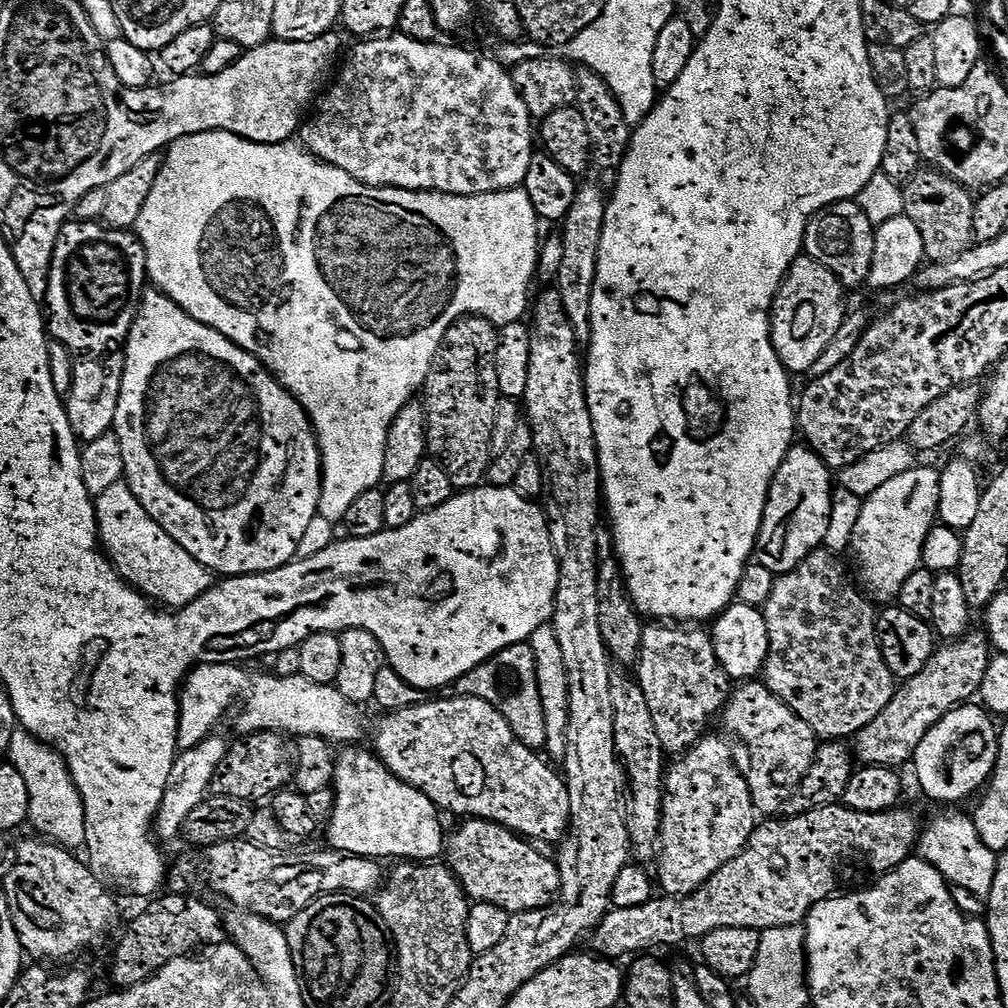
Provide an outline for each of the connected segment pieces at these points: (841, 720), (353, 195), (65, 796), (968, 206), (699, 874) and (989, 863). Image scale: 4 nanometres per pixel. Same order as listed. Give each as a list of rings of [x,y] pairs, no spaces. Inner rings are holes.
[[[823,546],[817,548],[794,570],[781,572],[773,579],[770,596],[762,605],[766,634],[768,635],[768,656],[764,660],[763,683],[768,685],[769,690],[787,708],[794,710],[794,714],[798,714],[798,718],[802,718],[802,722],[806,722],[806,726],[810,726],[810,730],[814,730],[817,737],[823,738],[825,741],[843,741],[845,738],[855,737],[856,733],[862,731],[867,724],[874,722],[874,718],[878,718],[882,714],[882,710],[886,710],[886,706],[892,701],[892,696],[896,693],[898,687],[891,668],[888,667],[888,663],[884,660],[884,650],[881,648],[878,639],[877,613],[872,613],[873,605],[868,597],[854,587],[846,568],[846,573],[844,573],[844,568],[840,565],[840,559],[841,557],[837,553],[829,552]]]
[[[203,132],[177,140],[167,149],[166,155],[168,157],[164,165],[159,165],[152,189],[134,225],[135,235],[144,245],[148,259],[147,279],[153,280],[156,283],[153,285],[170,297],[187,316],[193,316],[207,328],[218,330],[230,342],[258,358],[280,381],[280,385],[295,396],[312,423],[320,452],[328,452],[328,476],[378,476],[383,481],[383,452],[389,424],[399,410],[415,397],[412,396],[415,392],[417,395],[436,354],[436,347],[455,320],[461,316],[480,316],[489,325],[503,326],[523,321],[529,311],[528,283],[536,272],[536,251],[540,248],[542,221],[523,187],[477,196],[450,196],[450,206],[448,196],[444,204],[442,198],[436,198],[436,192],[411,192],[402,188],[402,236],[402,232],[392,232],[392,188],[372,188],[368,184],[355,183],[340,168],[316,159],[299,143],[252,144],[229,132]],[[404,208],[422,212],[434,220],[448,220],[450,216],[450,236],[454,238],[460,260],[454,260],[454,246],[440,226],[424,216],[420,218],[414,212],[404,212]]]
[[[16,730],[11,733],[6,756],[22,774],[28,791],[30,824],[41,832],[39,835],[64,846],[71,845],[71,840],[79,841],[84,835],[84,806],[60,753],[41,744],[29,732]]]
[[[917,170],[903,181],[903,215],[914,222],[922,236],[925,257],[929,261],[952,260],[974,244],[972,239],[972,206],[974,196],[939,170]]]
[[[713,734],[687,749],[663,777],[658,876],[667,896],[688,896],[748,844],[756,811],[747,777],[732,762],[732,748]]]
[[[971,815],[940,816],[918,836],[918,856],[939,870],[953,889],[965,888],[980,898],[987,898],[996,873],[997,853],[982,842]]]

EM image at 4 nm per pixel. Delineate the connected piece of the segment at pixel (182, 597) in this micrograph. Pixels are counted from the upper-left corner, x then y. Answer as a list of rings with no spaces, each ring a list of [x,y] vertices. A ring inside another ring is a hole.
[[[127,483],[110,486],[101,496],[95,497],[94,509],[98,540],[112,567],[119,573],[120,579],[127,580],[149,600],[179,610],[212,587],[213,573],[186,555],[164,533],[162,526],[158,526],[158,522],[142,510]]]

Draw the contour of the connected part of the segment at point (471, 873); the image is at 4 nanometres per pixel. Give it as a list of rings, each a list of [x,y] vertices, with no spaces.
[[[468,818],[461,824],[461,828],[453,830],[452,837],[447,837],[446,864],[469,901],[493,904],[511,914],[547,908],[559,897],[560,872],[556,861],[549,857],[547,860],[539,847],[488,820]]]

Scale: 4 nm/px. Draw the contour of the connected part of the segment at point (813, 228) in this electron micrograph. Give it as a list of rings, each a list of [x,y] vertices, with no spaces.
[[[842,200],[839,204],[831,204],[817,212],[804,225],[803,251],[822,266],[826,266],[826,270],[833,272],[845,289],[852,290],[859,284],[863,285],[868,277],[875,240],[874,225],[860,209],[857,201]]]

